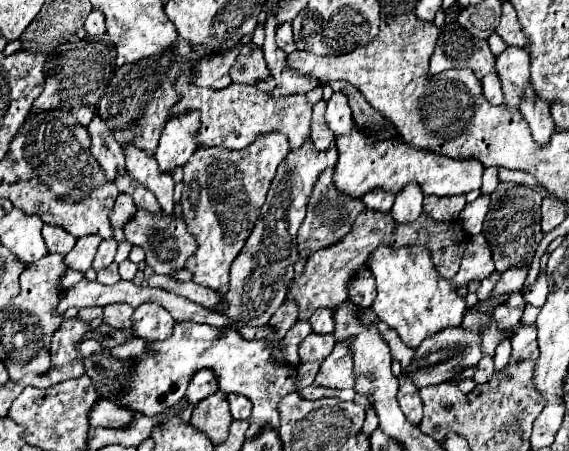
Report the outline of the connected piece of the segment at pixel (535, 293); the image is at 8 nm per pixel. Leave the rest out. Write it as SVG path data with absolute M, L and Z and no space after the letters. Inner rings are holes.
M546 252L540 259L540 274L538 274L536 282L528 290L522 290L522 294L530 306L544 306L544 302L546 302L546 296L548 296L548 278L546 277L548 259L549 253Z

